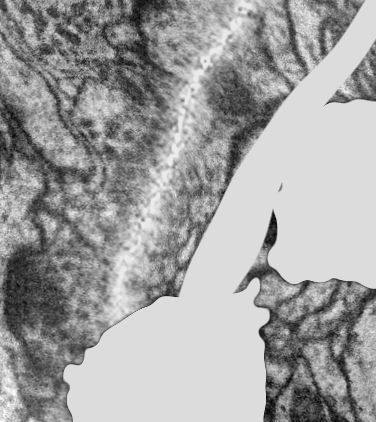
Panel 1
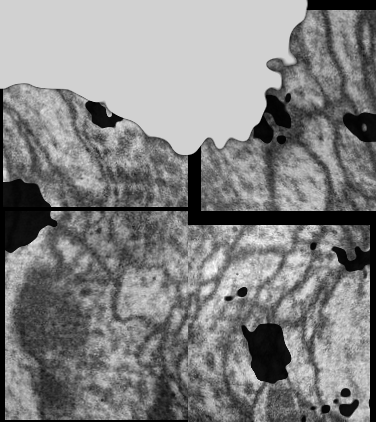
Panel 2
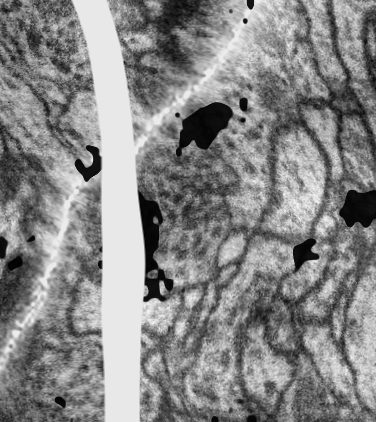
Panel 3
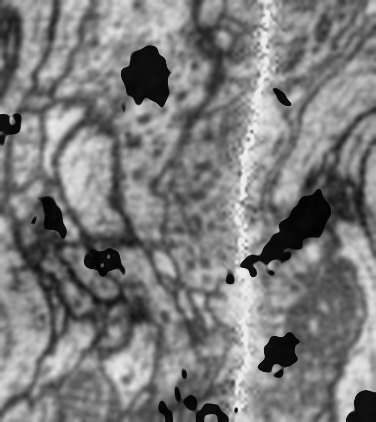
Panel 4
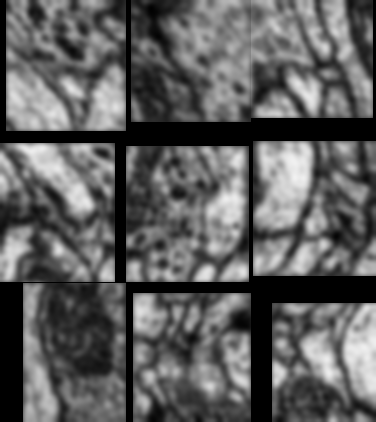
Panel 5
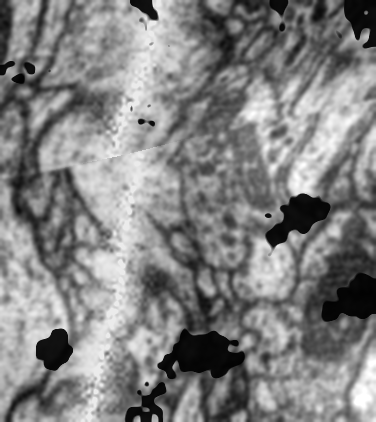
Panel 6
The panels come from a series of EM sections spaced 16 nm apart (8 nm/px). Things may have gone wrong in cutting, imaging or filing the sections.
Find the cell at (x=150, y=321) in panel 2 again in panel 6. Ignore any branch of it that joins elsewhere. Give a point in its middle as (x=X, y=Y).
(x=269, y=275)

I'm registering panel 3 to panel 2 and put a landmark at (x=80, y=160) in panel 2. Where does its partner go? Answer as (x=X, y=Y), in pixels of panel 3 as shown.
(x=52, y=150)

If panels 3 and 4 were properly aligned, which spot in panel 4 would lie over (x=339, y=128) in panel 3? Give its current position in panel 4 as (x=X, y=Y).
(x=43, y=126)

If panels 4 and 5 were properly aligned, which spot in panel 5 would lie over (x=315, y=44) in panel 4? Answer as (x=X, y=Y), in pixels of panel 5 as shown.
(x=44, y=32)

